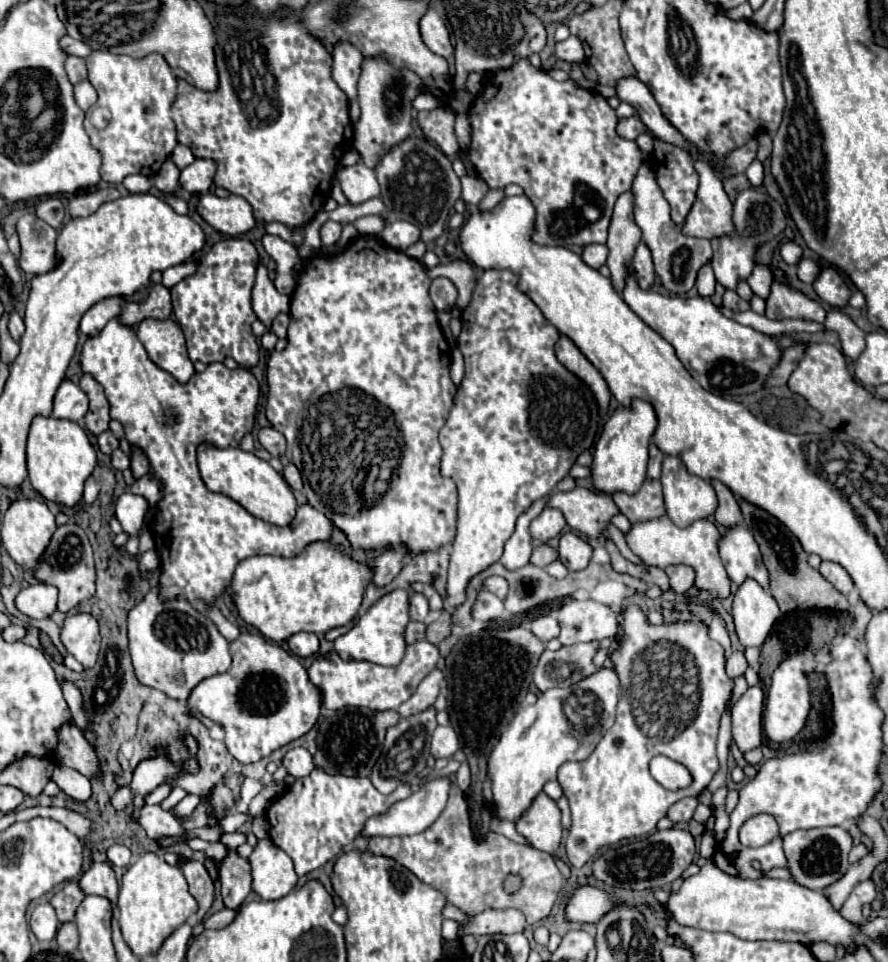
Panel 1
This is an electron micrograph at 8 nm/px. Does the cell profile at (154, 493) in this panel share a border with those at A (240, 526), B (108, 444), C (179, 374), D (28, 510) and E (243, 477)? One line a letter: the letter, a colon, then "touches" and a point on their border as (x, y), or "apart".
A: touches (162, 487)
B: apart
C: apart
D: apart
E: apart

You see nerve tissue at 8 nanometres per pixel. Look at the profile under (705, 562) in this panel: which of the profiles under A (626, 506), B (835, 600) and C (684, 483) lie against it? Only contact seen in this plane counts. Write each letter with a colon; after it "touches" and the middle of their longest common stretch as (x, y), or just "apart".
A: touches (649, 519)
B: apart
C: touches (680, 526)

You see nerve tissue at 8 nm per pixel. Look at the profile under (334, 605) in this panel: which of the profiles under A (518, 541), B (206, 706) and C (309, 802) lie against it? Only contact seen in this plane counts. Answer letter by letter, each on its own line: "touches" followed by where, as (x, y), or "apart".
A: apart
B: touches (267, 639)
C: apart

